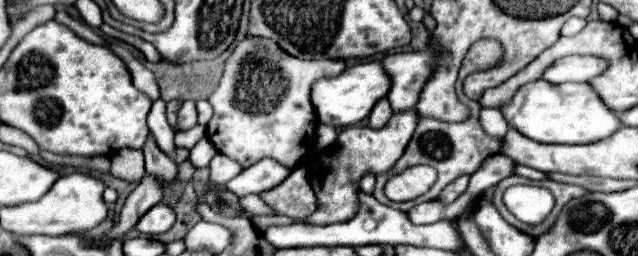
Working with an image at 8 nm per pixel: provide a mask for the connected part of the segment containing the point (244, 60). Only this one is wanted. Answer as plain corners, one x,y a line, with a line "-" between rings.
246,36
236,50
232,52
230,60
226,62
224,76
210,96
210,104
214,108
214,116
206,126
208,134
224,134
220,142
212,139
220,153
240,162
243,168
248,168
265,157
274,158
284,166
296,166
314,146
314,132
316,132
316,114
310,102
312,84
326,76
338,76
346,68
344,60
298,60
276,48
272,40
260,40
256,36

